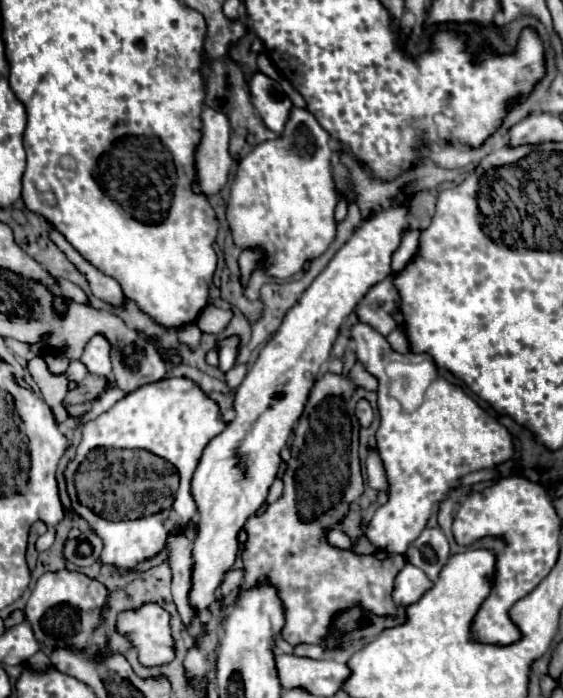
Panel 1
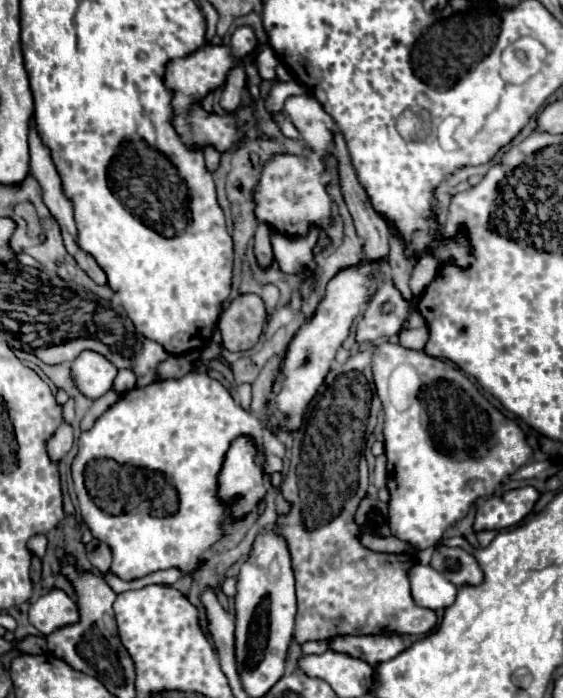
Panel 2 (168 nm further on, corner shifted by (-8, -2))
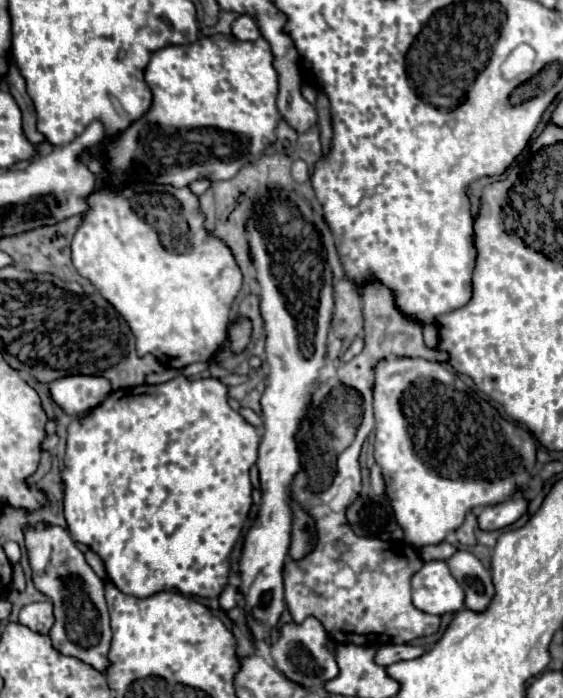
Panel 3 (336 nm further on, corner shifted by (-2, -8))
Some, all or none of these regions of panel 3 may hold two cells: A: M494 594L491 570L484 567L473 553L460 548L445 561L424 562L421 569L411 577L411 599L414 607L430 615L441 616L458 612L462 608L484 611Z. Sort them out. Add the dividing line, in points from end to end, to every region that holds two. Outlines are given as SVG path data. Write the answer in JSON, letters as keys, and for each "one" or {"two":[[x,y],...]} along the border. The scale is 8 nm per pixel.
{"A":{"two":[[445,561],[451,576],[463,590],[463,603],[465,607]]}}

